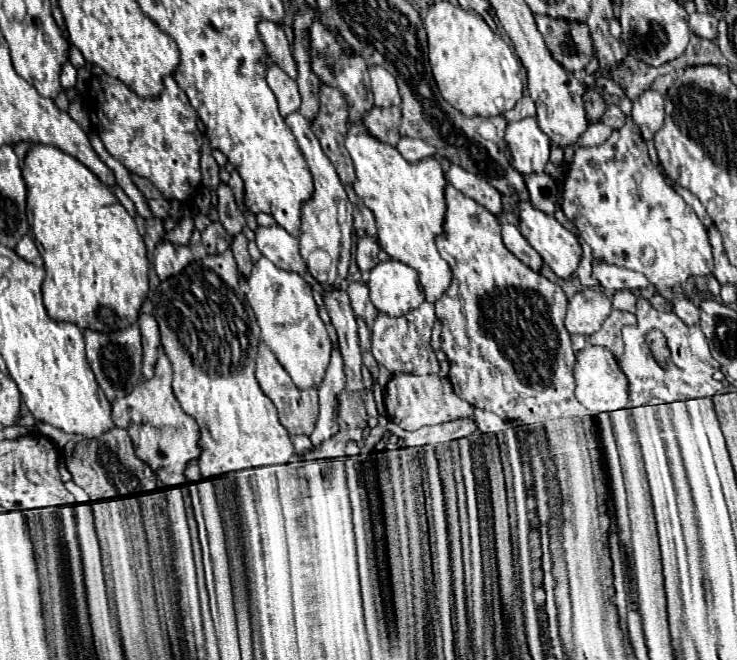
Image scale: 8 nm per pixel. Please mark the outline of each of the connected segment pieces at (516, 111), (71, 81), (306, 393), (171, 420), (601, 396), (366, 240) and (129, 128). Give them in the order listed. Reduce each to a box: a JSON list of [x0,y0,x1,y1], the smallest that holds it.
[[503,95,535,121],[61,63,77,89],[255,341,319,437],[111,353,201,487],[575,345,629,415],[357,237,379,271],[95,75,203,203]]

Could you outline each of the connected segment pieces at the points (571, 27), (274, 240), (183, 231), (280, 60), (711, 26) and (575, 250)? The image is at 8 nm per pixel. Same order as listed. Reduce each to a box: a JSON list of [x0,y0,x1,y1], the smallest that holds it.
[[535,15,593,73],[255,225,307,275],[165,217,193,245],[259,21,297,79],[689,13,717,39],[517,201,581,279]]

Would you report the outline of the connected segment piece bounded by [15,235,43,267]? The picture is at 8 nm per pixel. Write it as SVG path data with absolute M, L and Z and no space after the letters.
M25 235L25 237L17 243L15 253L17 253L21 259L25 259L25 261L29 261L29 263L33 263L33 265L37 265L37 267L41 267L41 265L43 265L41 255L39 255L37 245L35 245L35 241L33 241L33 237L31 237L31 235Z

